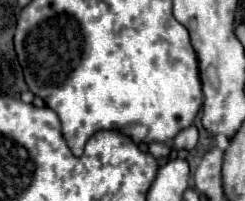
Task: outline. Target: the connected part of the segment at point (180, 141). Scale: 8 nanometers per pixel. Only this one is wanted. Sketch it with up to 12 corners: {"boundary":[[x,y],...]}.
{"boundary":[[192,124],[174,138],[174,148],[192,150],[198,128]]}

